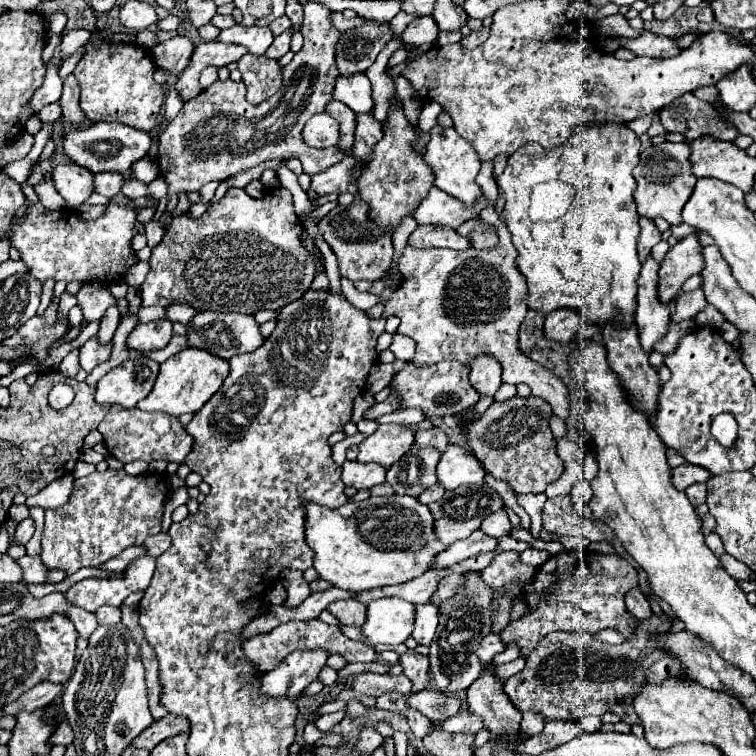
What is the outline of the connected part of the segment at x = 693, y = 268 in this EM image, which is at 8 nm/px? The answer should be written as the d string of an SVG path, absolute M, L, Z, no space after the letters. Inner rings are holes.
M697 233L681 239L675 247L671 247L659 269L659 301L669 305L671 299L681 291L683 283L691 275L701 273L703 265L705 263L701 257Z

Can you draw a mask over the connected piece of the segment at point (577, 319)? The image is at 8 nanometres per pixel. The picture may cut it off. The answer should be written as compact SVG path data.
M555 309L545 319L545 337L559 341L559 343L569 343L581 331L581 327L583 327L581 311L577 311L577 309Z

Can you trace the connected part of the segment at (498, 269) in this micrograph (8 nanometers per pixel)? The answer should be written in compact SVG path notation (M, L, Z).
M499 225L497 235L499 245L487 251L473 247L465 251L413 249L407 245L399 261L403 279L385 303L383 317L397 315L401 319L397 333L417 343L413 363L427 365L455 359L471 365L479 355L495 357L503 367L505 383L527 383L535 397L549 401L553 413L565 419L569 413L567 387L563 387L563 381L557 379L553 371L535 363L519 349L519 325L529 311L527 281L521 271L517 271L517 251L511 243L509 229Z

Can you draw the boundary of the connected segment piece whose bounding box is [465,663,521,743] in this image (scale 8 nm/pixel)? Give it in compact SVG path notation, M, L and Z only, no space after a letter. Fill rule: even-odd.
M485 663L481 665L477 681L465 693L469 713L483 719L483 727L491 733L491 739L503 739L507 743L517 739L521 711L505 695L503 681L493 677Z

